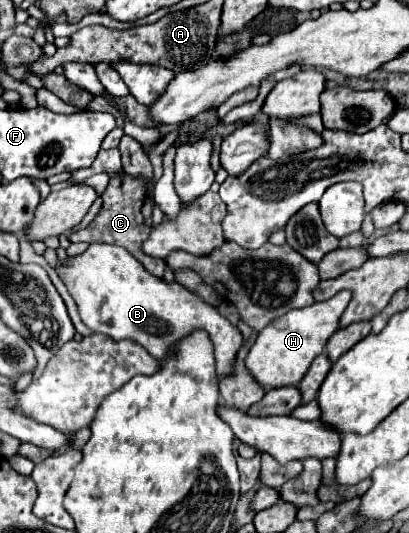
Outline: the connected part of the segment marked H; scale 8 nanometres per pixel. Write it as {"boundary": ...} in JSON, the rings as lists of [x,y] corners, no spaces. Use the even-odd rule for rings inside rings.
{"boundary":[[[341,290],[325,302],[315,302],[307,308],[291,310],[279,320],[273,320],[267,328],[263,328],[245,358],[245,364],[251,370],[253,378],[267,388],[299,384],[309,370],[313,358],[317,358],[325,350],[327,340],[339,330],[339,318],[347,308],[349,300],[351,292]]]}

